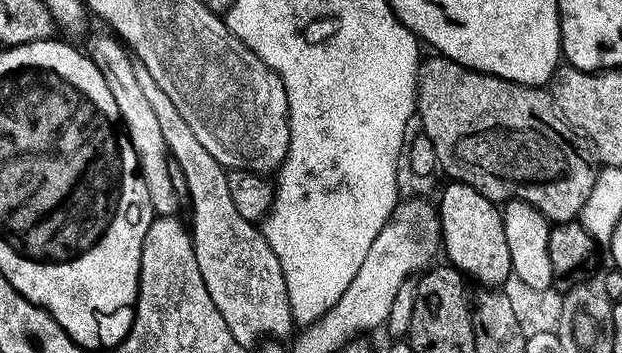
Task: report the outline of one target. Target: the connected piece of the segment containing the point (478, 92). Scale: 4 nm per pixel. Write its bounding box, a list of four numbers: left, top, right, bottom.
[417,54,596,222]

